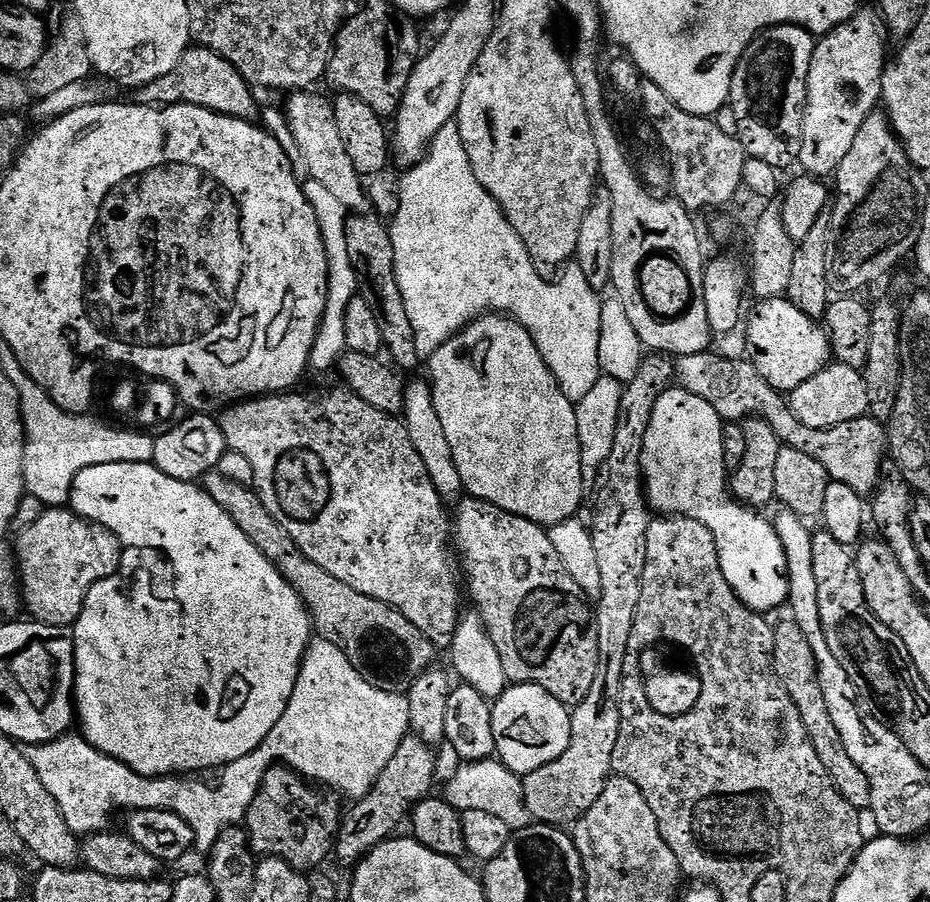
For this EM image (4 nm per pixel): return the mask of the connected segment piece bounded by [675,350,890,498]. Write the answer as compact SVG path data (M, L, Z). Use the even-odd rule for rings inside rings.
M716 350L681 356L675 361L675 383L710 402L725 422L743 422L756 417L765 420L778 434L781 445L802 450L802 454L810 454L810 458L822 462L822 470L826 470L829 481L845 483L863 498L871 497L880 486L886 468L884 456L886 460L890 452L887 427L870 414L829 428L806 426L798 422L787 399L774 391L762 374L758 374L755 364L744 360L719 356Z

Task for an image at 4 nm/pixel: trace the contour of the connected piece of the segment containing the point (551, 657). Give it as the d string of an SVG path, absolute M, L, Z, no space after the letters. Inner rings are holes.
M465 499L456 520L456 540L464 555L464 568L468 571L468 588L472 591L475 611L480 613L489 634L502 654L502 666L506 666L506 678L512 684L540 684L565 706L583 702L594 686L594 674L598 674L598 626L593 601L570 578L554 542L541 525L521 516L510 514L485 500Z

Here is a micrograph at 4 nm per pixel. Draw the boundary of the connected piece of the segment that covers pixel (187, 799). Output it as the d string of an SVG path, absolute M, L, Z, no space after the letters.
M316 638L313 639L312 643L308 645L308 652L304 655L304 665L300 667L298 682L294 688L294 694L286 706L286 714L282 714L282 718L278 722L278 726L274 726L274 730L270 730L270 734L267 736L267 738L265 738L263 742L261 742L261 744L259 744L257 748L250 754L246 754L246 758L238 758L234 761L234 763L227 765L227 767L223 769L222 775L224 775L224 782L220 783L216 789L200 781L203 779L185 776L182 774L177 774L174 776L150 777L146 775L140 775L137 772L131 772L130 769L126 767L126 765L119 764L119 762L117 762L114 758L110 758L106 754L102 754L96 747L79 735L76 735L76 737L72 736L73 734L66 734L50 743L25 745L23 749L27 760L30 762L31 766L34 767L35 773L38 774L39 780L42 782L46 790L50 791L51 797L54 798L56 802L58 802L58 808L60 811L62 811L62 816L64 817L66 824L77 836L87 836L100 831L105 831L111 825L109 824L110 818L113 816L116 810L124 810L123 812L131 812L142 809L160 809L164 811L170 811L174 814L178 814L180 818L191 824L193 828L197 830L203 830L203 828L208 824L208 807L210 807L211 804L215 802L215 800L222 799L223 796L228 798L229 804L228 809L226 809L224 812L225 818L228 819L224 822L225 827L234 828L237 827L238 822L243 821L245 817L247 817L248 807L250 806L250 802L254 802L254 798L256 797L256 789L260 786L260 780L263 779L266 773L268 773L268 769L275 768L277 766L287 766L292 768L299 774L299 776L303 776L304 779L309 782L315 782L317 785L323 786L325 789L331 790L333 793L339 794L341 797L349 796L349 801L355 802L357 800L361 800L362 797L365 796L365 794L367 794L374 786L374 782L380 777L382 770L386 770L386 762L390 762L390 758L394 758L394 750L398 750L398 746L404 741L405 736L409 735L409 722L410 706L408 705L407 695L401 694L399 692L387 692L378 686L374 686L358 672L355 666L351 664L350 658L346 655L346 653L338 646L334 646L334 642Z

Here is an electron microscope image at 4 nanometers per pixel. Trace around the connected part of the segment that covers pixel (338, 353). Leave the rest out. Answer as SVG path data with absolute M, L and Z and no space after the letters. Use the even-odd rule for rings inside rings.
M309 179L304 187L306 198L312 206L316 208L316 217L320 223L320 229L324 235L324 245L328 254L328 308L324 311L324 321L320 324L320 333L316 336L316 345L312 348L313 369L317 368L320 372L328 372L339 365L342 357L348 348L348 339L346 338L346 322L344 313L346 311L346 302L353 299L355 288L358 288L356 271L352 269L350 254L346 248L346 226L350 215L348 207L332 193L322 186L322 182Z

